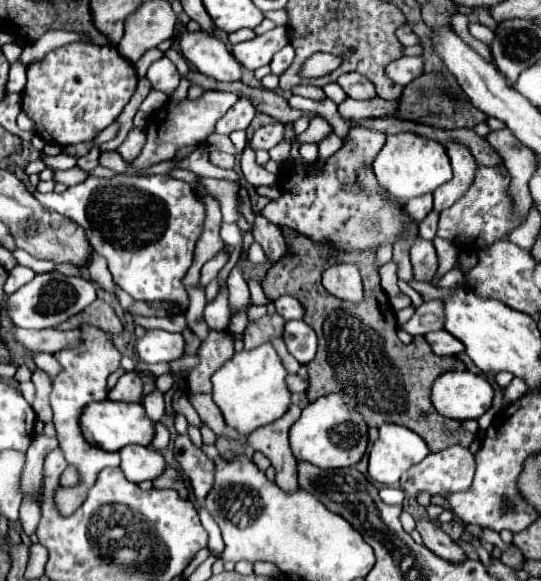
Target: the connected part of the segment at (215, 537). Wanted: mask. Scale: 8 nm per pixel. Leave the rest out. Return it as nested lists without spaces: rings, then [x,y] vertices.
[[[201,509],[199,517],[201,517],[201,523],[203,523],[203,527],[205,527],[207,535],[209,535],[209,539],[207,539],[207,549],[209,549],[213,555],[221,557],[221,551],[223,551],[223,541],[221,541],[221,533],[219,533],[217,523],[213,521],[213,517],[209,517],[209,513],[207,513],[205,509]]]

